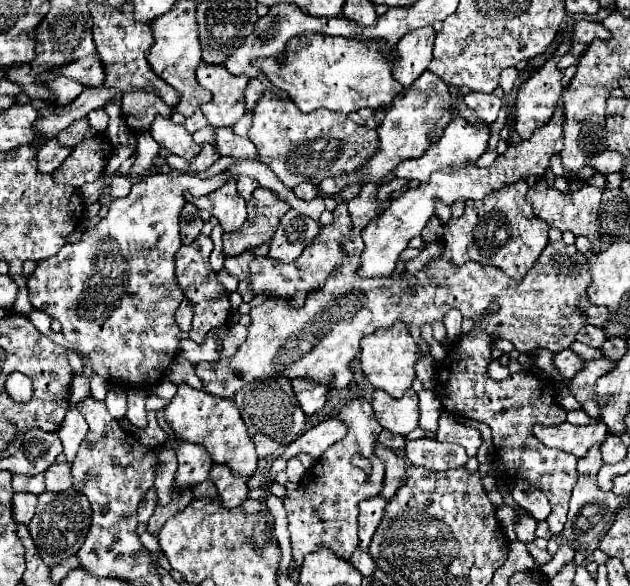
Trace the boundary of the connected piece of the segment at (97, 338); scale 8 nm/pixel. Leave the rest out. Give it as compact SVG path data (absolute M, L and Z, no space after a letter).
M224 172L212 176L212 178L198 178L198 176L190 176L190 174L184 174L184 176L170 176L170 174L150 174L146 176L142 182L134 184L130 194L126 198L118 198L118 200L112 200L110 204L110 212L106 218L102 218L94 228L86 230L82 234L82 238L74 244L66 244L58 254L54 254L52 258L46 258L46 260L40 260L36 264L36 270L30 274L28 278L28 298L30 298L30 304L32 308L38 308L42 312L46 312L48 316L56 318L60 324L62 324L62 334L68 342L72 342L80 352L88 354L84 362L84 376L92 376L92 374L100 374L104 380L110 380L110 382L116 382L116 384L128 384L128 386L146 386L150 384L150 380L158 378L162 374L160 370L160 364L162 364L162 358L166 358L166 370L170 368L172 360L176 358L176 350L178 350L178 326L172 322L172 314L176 310L176 306L182 302L184 294L182 290L176 286L176 276L174 276L174 254L178 252L178 248L182 246L180 242L180 228L178 228L178 220L180 220L180 210L184 206L184 192L188 190L194 198L196 196L204 196L216 188L220 188L224 182L228 180L228 176Z

